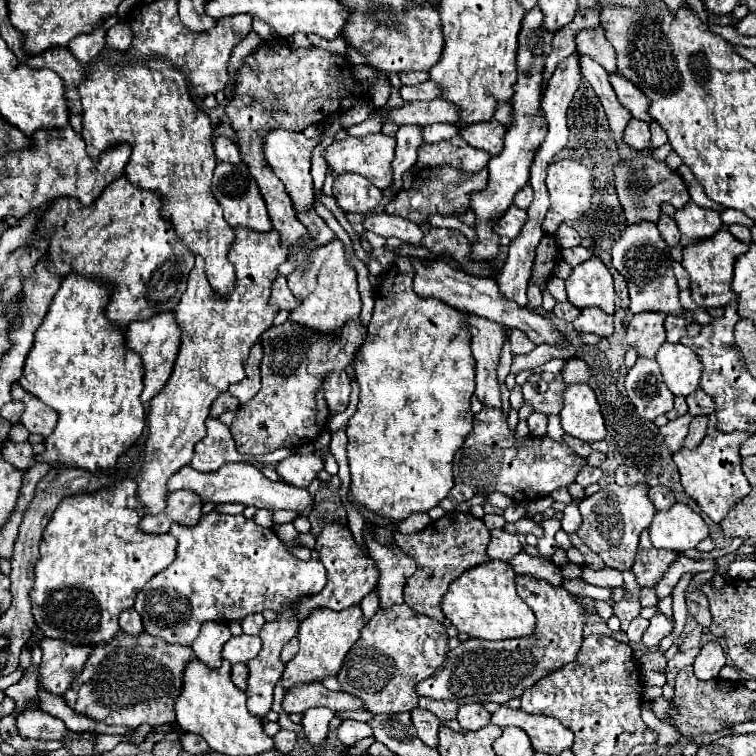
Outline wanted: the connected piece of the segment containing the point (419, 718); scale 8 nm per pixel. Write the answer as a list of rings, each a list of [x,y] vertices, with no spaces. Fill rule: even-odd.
[[[419,706],[411,712],[413,724],[417,728],[417,736],[427,744],[427,746],[437,746],[437,730],[439,730],[439,718],[429,712],[429,710],[421,710]]]

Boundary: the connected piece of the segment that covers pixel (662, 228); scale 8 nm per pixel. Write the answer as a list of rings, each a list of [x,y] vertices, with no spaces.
[[[661,214],[661,220],[659,220],[657,228],[659,228],[659,232],[661,232],[661,238],[663,238],[671,248],[677,246],[677,242],[681,240],[681,232],[677,230],[677,224],[675,224],[673,218],[669,218],[667,214]]]

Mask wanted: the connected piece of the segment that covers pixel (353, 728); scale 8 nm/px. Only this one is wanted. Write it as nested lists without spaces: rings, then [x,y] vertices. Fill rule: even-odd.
[[[343,720],[341,726],[337,728],[337,736],[345,746],[353,746],[359,740],[373,736],[373,730],[367,726],[367,722],[357,722],[357,720]]]

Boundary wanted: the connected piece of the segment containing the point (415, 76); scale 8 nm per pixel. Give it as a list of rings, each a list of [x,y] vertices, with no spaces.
[[[403,72],[403,74],[399,74],[399,78],[401,78],[403,84],[413,86],[413,84],[427,82],[427,80],[429,80],[429,74],[428,72]]]

